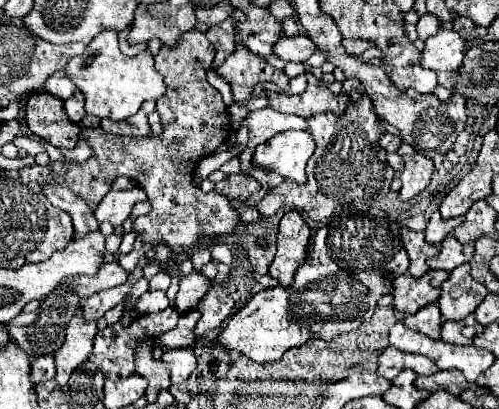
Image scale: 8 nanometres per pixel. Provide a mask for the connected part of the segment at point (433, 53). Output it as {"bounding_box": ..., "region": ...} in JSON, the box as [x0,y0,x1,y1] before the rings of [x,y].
{"bounding_box":[422,30,464,72],"region":[[[440,30],[436,36],[426,40],[426,48],[422,50],[422,68],[434,70],[434,72],[456,72],[464,60],[464,40],[456,30]]]}

